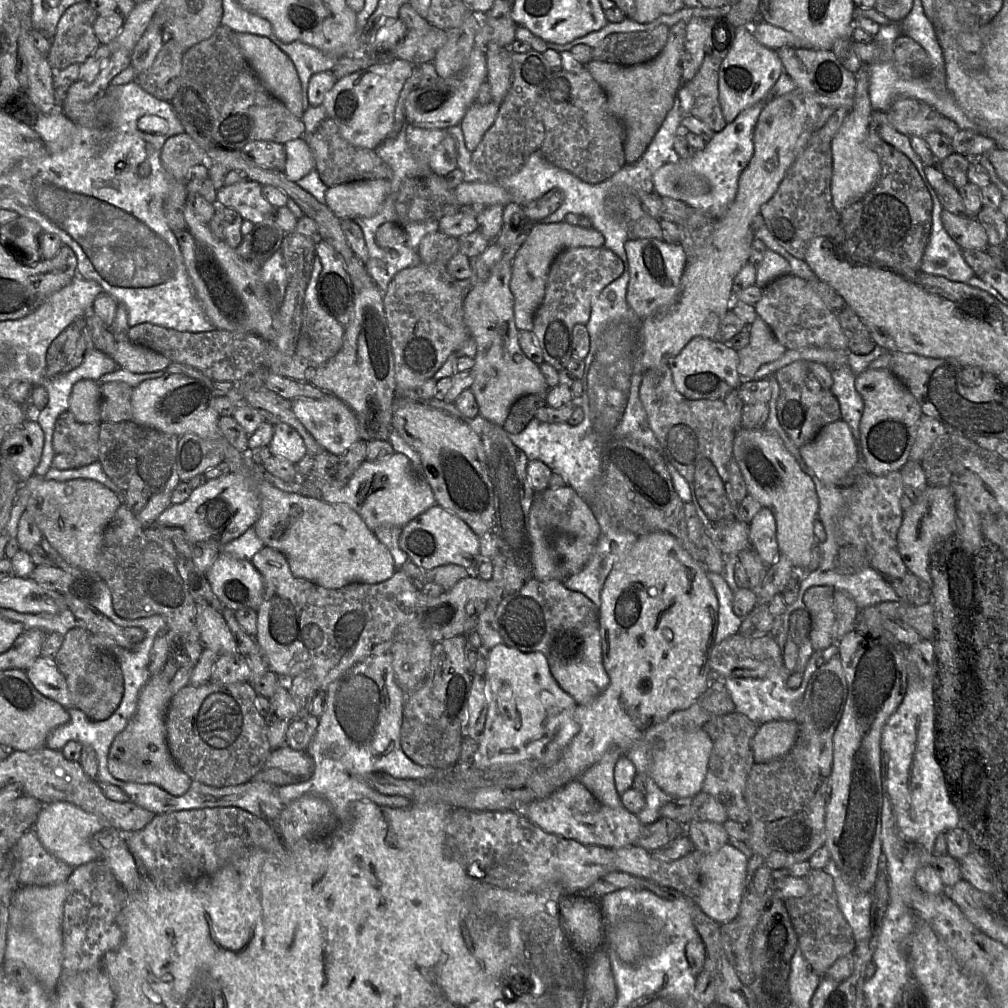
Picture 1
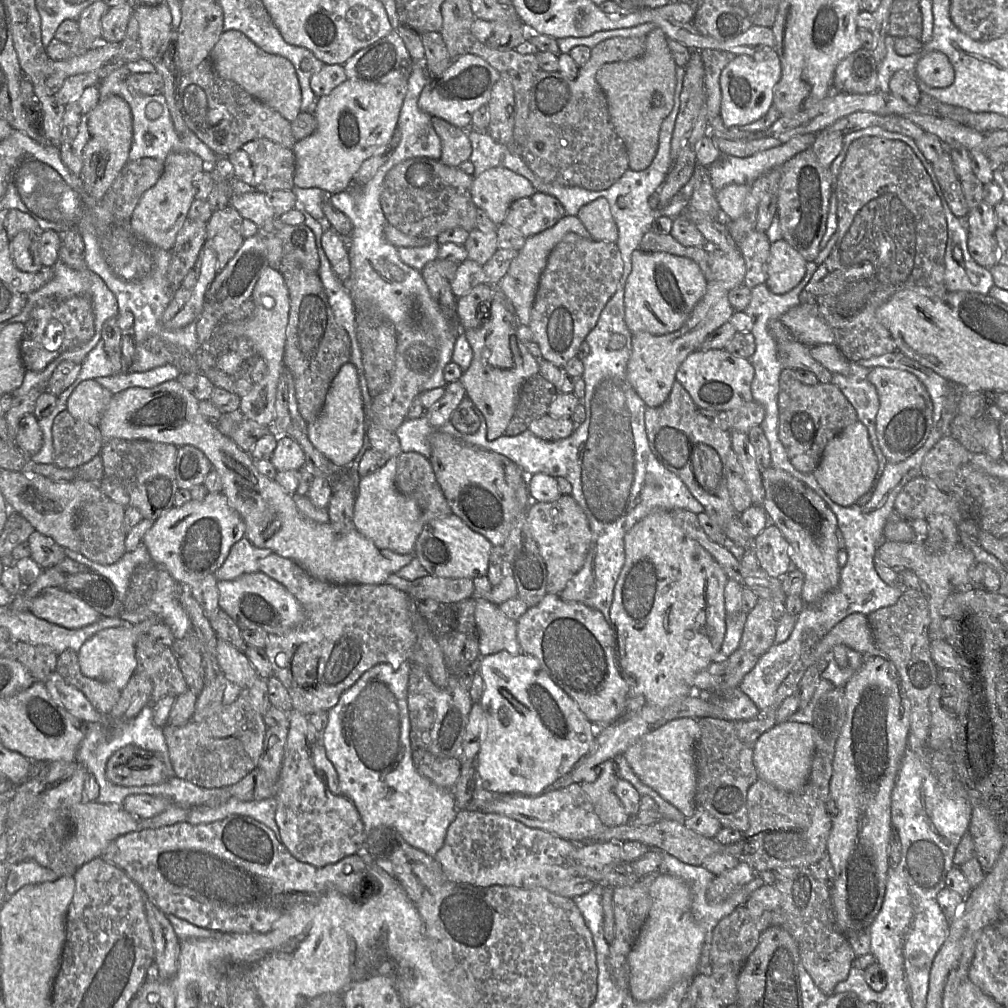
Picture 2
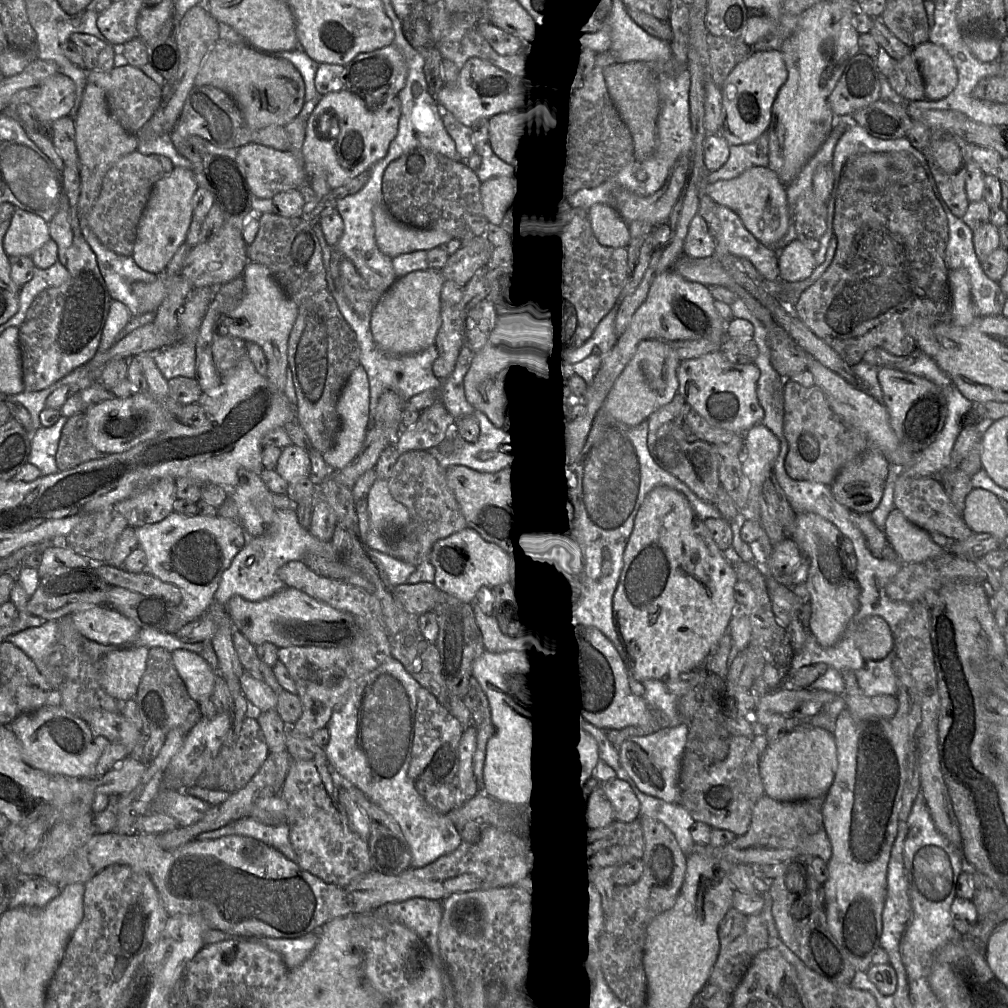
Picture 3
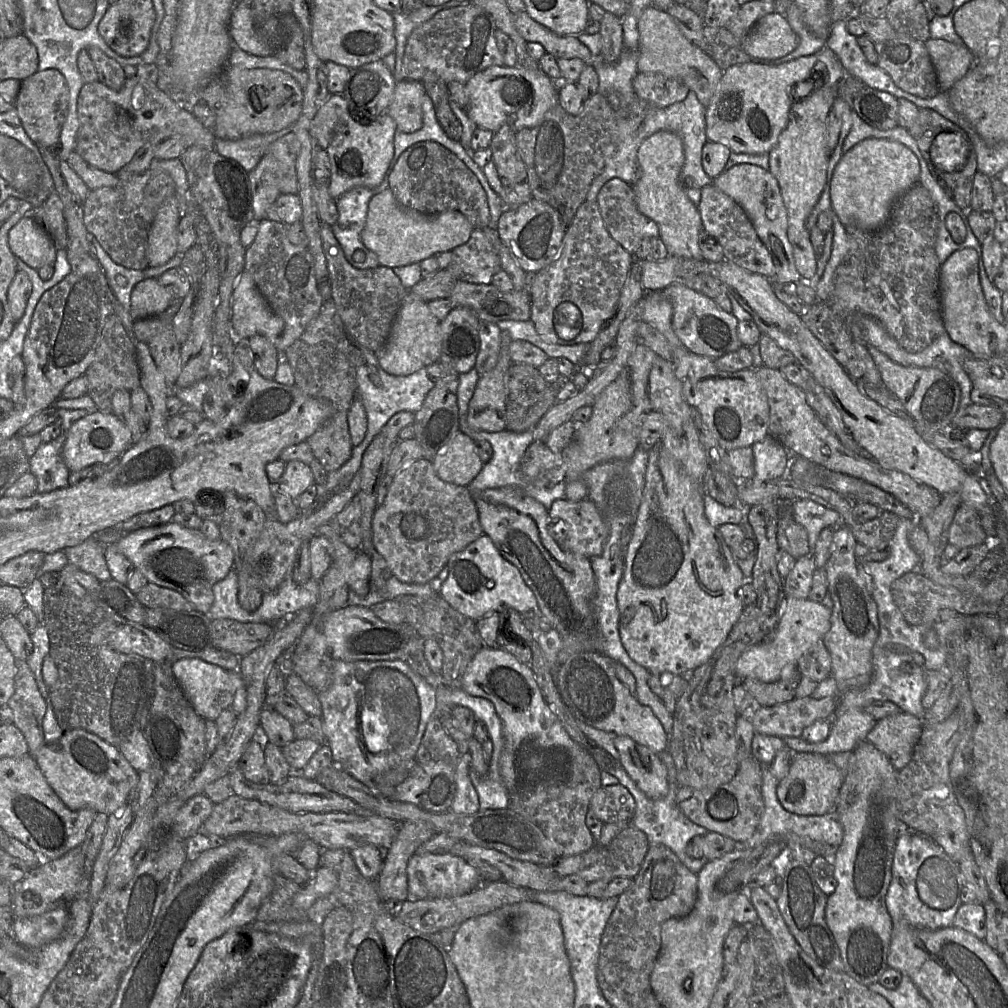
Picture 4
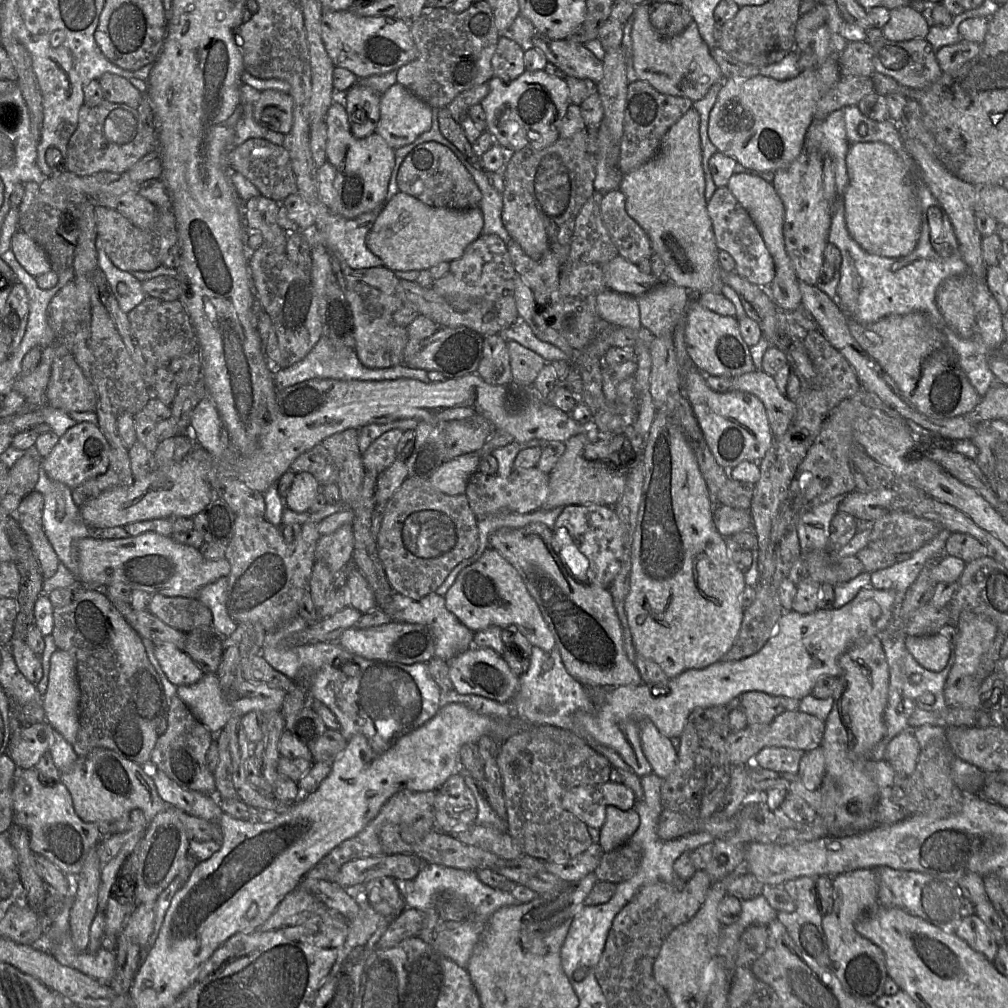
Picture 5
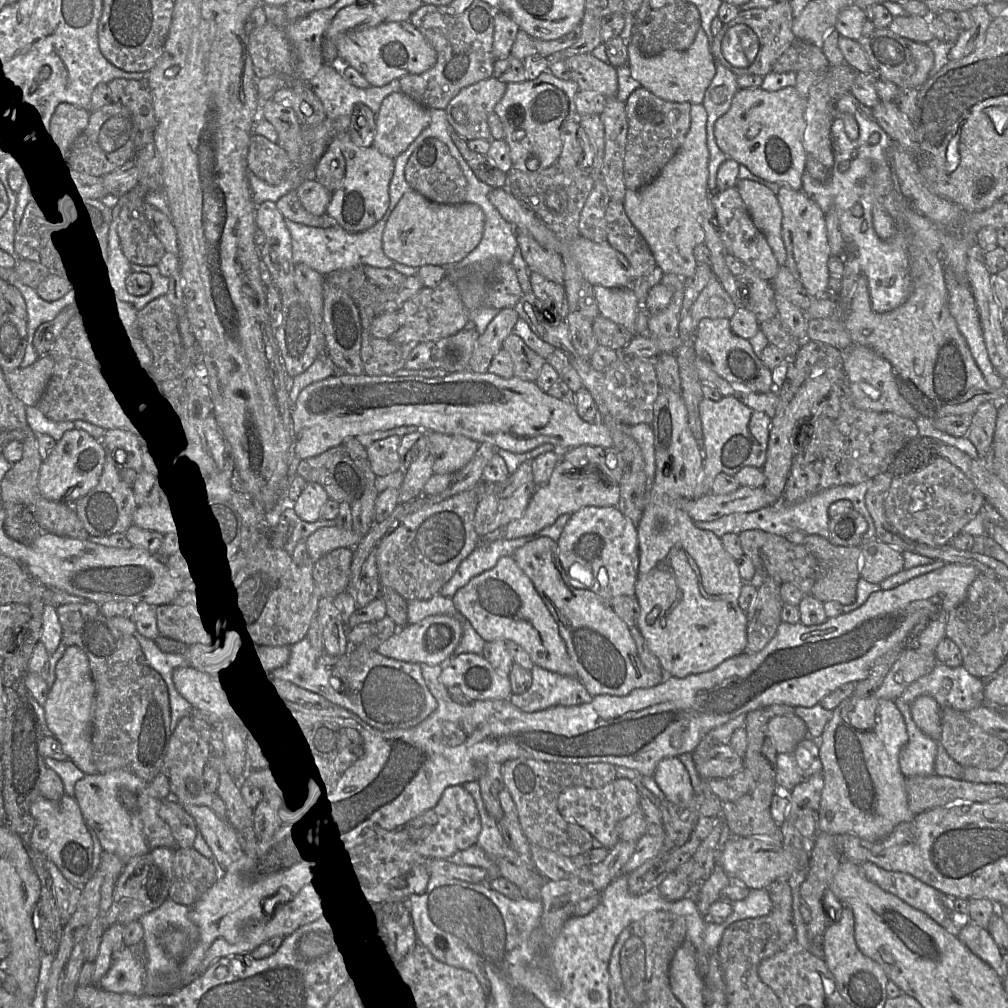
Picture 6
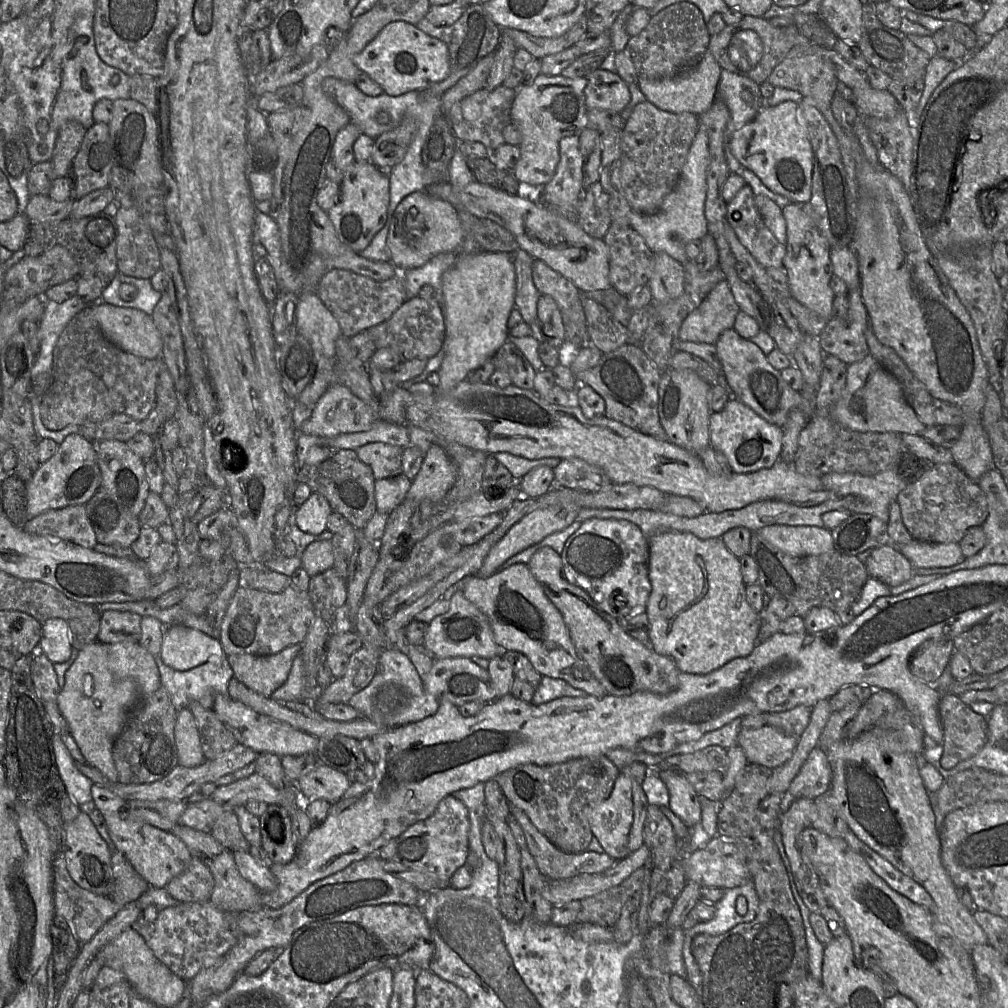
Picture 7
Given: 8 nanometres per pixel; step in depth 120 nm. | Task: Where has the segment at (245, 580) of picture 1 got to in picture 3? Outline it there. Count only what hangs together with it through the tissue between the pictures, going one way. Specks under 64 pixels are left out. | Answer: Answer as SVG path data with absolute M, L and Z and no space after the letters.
M288 586L259 601L249 601L233 595L227 602L226 611L235 628L253 646L269 642L277 648L291 646L333 648L345 646L361 634L361 628L352 614L336 610Z

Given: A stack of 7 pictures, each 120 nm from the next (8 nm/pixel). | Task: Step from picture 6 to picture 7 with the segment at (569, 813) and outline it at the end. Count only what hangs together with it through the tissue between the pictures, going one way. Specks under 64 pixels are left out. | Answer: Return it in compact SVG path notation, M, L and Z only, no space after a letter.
M620 771L610 796L594 806L588 815L593 835L604 852L615 860L630 854L628 841L633 814L631 778Z

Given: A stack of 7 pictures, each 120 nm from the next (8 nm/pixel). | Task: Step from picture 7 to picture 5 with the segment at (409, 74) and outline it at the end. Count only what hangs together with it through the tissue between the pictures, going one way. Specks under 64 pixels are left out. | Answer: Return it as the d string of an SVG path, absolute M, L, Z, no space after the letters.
M323 8L321 37L333 64L350 70L358 78L398 70L417 56L410 23L397 16L364 17L350 10L333 11Z

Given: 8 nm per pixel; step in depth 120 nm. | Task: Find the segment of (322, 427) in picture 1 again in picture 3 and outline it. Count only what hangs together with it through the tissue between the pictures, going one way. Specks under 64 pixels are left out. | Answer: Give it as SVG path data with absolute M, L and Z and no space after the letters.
M360 364L351 373L337 402L340 428L336 435L335 443L331 449L321 454L324 461L336 470L340 470L350 464L363 446L368 431L369 404L368 376L364 367Z

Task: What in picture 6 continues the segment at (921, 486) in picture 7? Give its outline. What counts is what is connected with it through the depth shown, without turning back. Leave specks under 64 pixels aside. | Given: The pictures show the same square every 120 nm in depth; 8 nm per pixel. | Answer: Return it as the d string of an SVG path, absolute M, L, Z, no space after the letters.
M937 458L920 471L893 477L884 501L888 522L901 535L929 547L950 544L987 503L973 482L945 458Z

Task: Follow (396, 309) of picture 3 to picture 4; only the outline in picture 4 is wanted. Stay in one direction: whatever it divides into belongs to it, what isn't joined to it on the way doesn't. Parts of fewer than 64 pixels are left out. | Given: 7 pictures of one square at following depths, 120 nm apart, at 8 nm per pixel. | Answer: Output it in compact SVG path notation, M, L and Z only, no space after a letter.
M408 291L386 343L375 354L386 372L407 376L436 363L440 358L441 347L441 321L431 313L428 302Z

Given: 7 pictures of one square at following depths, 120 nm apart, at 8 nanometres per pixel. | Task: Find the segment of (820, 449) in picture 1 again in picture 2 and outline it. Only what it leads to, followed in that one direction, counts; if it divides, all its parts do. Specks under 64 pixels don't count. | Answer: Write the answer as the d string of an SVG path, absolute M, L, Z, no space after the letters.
M857 421L844 428L825 447L813 475L824 492L837 504L851 506L872 491L878 480L878 460L867 427Z

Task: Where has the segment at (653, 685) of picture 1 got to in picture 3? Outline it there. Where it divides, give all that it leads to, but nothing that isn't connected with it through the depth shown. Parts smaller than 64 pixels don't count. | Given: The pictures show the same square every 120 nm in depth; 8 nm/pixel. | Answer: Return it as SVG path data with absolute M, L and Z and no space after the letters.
M667 486L650 491L637 512L613 596L615 632L626 652L629 677L639 682L665 682L696 669L728 631L738 605L734 595L737 582L733 565L725 558L685 495Z

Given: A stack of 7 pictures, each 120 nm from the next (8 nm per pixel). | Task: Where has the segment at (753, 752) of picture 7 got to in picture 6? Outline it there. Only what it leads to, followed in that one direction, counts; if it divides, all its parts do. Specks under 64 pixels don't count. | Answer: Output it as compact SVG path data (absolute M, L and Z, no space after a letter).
M795 712L769 720L767 730L777 753L793 753L798 744L809 736L806 724Z

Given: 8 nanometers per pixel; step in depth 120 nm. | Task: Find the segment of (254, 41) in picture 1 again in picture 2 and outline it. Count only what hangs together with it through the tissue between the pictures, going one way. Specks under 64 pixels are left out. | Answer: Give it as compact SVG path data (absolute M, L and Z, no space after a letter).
M239 30L223 31L209 58L222 78L237 83L254 98L276 110L290 122L297 118L302 92L297 72L289 59L265 52Z

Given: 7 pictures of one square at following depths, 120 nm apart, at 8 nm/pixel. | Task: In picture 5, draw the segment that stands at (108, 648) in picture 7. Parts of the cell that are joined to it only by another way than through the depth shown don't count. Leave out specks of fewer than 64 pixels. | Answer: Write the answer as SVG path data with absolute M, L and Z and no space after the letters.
M56 650L50 658L47 690L43 696L46 722L72 744L79 729L80 690L74 656Z

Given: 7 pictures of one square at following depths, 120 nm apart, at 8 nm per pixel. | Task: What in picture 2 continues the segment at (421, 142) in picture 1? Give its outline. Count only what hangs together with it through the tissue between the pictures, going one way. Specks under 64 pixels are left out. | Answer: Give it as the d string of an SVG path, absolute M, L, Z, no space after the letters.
M432 117L432 125L441 140L439 160L442 163L458 167L469 160L472 145L467 128L460 128L439 117Z

